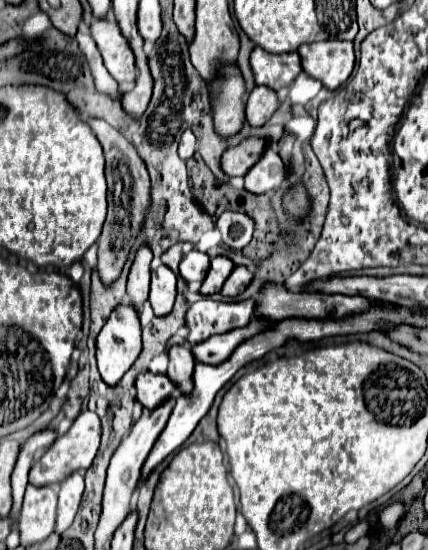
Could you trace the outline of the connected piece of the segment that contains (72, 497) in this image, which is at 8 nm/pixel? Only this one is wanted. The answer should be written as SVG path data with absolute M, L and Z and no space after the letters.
M75 472L61 482L59 508L57 508L57 534L61 534L73 524L81 496L83 496L83 476Z

